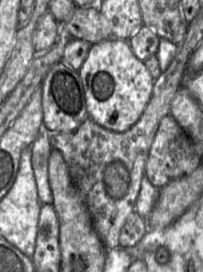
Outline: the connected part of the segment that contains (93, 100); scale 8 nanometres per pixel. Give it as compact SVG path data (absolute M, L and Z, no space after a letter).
M109 38L92 45L78 74L83 83L89 118L114 132L125 132L139 120L151 98L155 81L144 62L135 56L128 41L116 38Z

